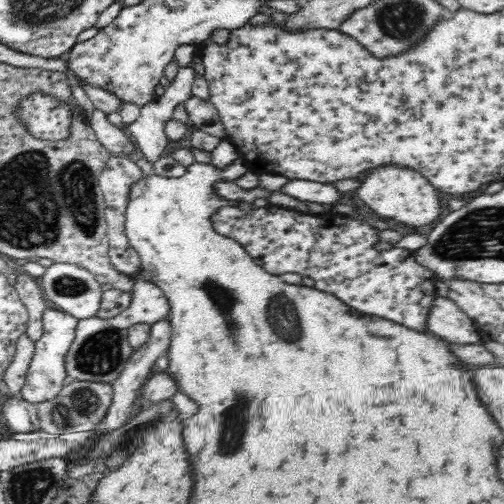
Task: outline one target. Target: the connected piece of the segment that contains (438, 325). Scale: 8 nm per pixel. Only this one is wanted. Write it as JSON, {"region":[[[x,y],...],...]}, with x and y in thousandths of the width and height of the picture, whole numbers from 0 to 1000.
{"region":[[[867,585],[853,611],[849,655],[889,681],[948,683],[958,661],[889,587]]]}

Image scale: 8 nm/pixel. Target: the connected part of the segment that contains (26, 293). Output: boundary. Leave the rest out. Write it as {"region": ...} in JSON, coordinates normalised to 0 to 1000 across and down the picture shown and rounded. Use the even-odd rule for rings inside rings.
{"region":[[[36,540],[32,563],[26,567],[58,623],[58,651],[52,655],[52,665],[71,679],[85,663],[85,619],[99,607],[99,601],[93,599],[85,573],[77,560],[71,560],[69,550]]]}

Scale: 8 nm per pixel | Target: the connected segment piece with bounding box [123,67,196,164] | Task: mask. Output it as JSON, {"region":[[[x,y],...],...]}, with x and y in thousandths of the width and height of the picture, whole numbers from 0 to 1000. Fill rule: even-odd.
{"region":[[[357,133],[345,159],[337,163],[337,169],[325,185],[294,202],[294,206],[280,210],[274,234],[266,242],[244,250],[262,274],[262,280],[270,286],[276,308],[286,310],[300,325],[317,315],[321,302],[329,296],[335,280],[325,264],[325,258],[329,258],[329,242],[341,236],[341,224],[349,210],[371,200],[381,190],[385,155],[389,155],[389,139],[383,133]]]}

